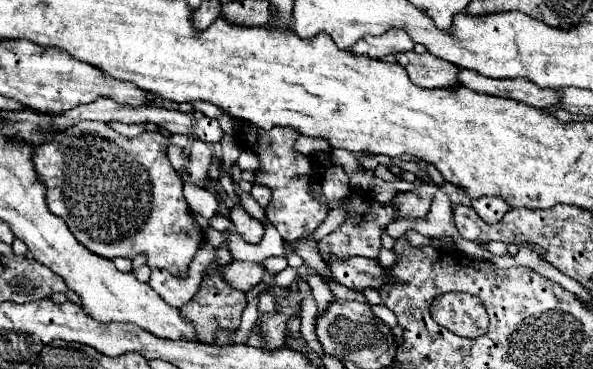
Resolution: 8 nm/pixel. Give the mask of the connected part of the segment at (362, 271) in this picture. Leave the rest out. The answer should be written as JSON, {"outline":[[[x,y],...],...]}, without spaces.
{"outline":[[[366,257],[328,259],[326,267],[330,269],[334,281],[354,291],[362,291],[366,287],[380,289],[384,283],[388,283],[388,271],[382,269],[374,259]]]}

